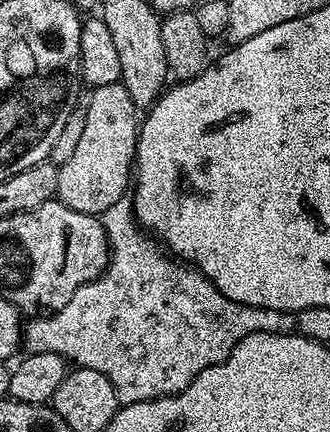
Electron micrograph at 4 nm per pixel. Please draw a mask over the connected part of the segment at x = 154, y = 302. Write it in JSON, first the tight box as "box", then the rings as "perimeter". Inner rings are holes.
{"box":[25,199,293,406],"perimeter":[[[124,199],[113,203],[113,207],[109,207],[103,212],[101,220],[107,234],[113,235],[107,272],[101,274],[97,280],[85,283],[85,287],[78,289],[73,295],[73,299],[69,299],[69,303],[65,303],[65,307],[54,310],[50,315],[40,316],[43,317],[40,321],[31,321],[28,325],[26,322],[25,345],[32,353],[56,353],[68,362],[74,363],[80,369],[101,371],[101,375],[105,375],[105,379],[109,379],[109,383],[113,383],[120,406],[141,403],[149,399],[157,399],[158,397],[175,397],[181,391],[185,391],[185,387],[189,387],[189,383],[193,383],[193,379],[197,379],[197,375],[201,375],[201,371],[205,371],[209,367],[224,361],[233,351],[233,347],[237,347],[237,343],[241,343],[241,339],[245,339],[245,335],[253,335],[254,333],[286,333],[292,328],[293,321],[288,314],[279,313],[275,309],[237,303],[223,295],[214,282],[210,281],[204,273],[200,273],[198,269],[186,263],[180,263],[174,256],[168,255],[164,246],[158,240],[148,236],[141,228],[139,221],[135,217],[135,206],[130,200]]]}

